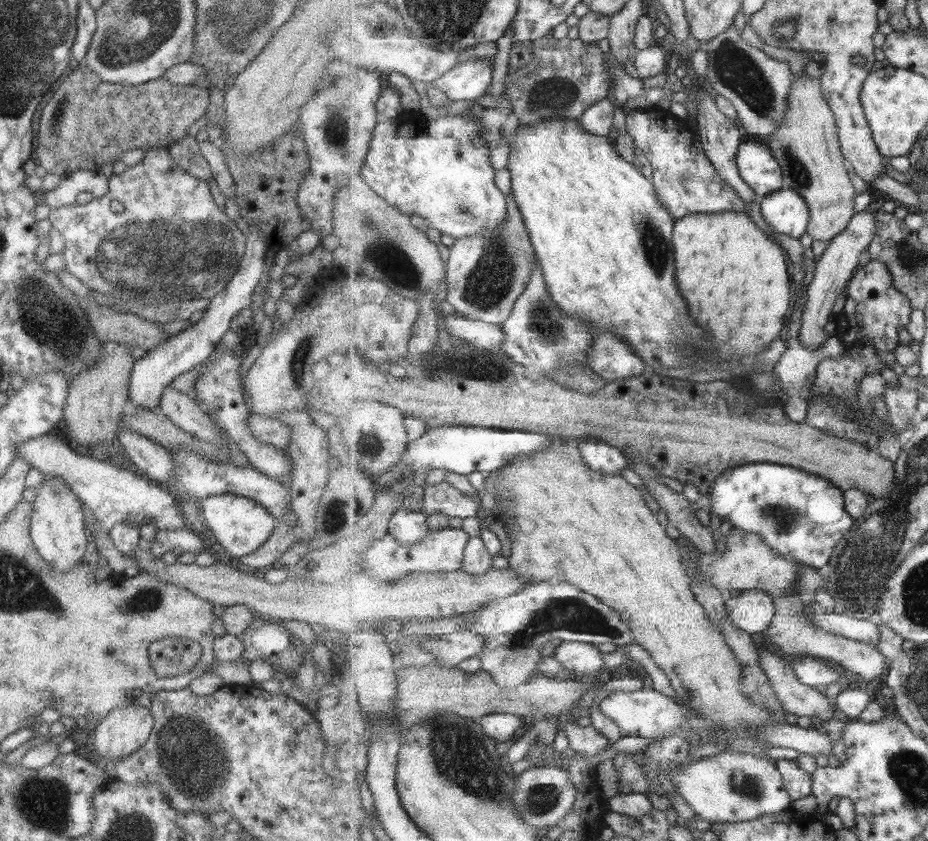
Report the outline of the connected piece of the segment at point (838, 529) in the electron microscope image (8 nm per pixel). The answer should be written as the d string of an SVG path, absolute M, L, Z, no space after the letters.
M748 464L722 474L715 486L712 486L711 512L721 520L729 520L740 532L760 534L766 542L785 556L794 556L797 563L818 571L831 564L836 547L840 541L859 524L852 514L848 513L845 492L834 485L830 479L820 477L804 469L782 464Z

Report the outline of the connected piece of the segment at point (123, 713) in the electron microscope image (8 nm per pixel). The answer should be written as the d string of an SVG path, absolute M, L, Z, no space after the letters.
M131 703L112 710L94 727L95 750L103 758L115 762L132 755L148 740L154 726L154 716L148 707Z

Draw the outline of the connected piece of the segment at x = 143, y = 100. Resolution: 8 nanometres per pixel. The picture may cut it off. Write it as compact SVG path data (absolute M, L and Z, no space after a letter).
M81 65L68 75L48 100L40 116L36 160L44 166L47 174L67 175L76 170L100 170L104 164L118 161L118 158L135 148L144 151L160 146L169 146L188 135L188 129L206 114L209 107L209 90L196 85L178 85L166 78L149 81L140 85L111 84L103 82L100 75Z

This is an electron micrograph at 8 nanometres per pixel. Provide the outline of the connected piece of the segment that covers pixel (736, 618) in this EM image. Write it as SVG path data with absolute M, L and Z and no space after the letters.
M766 589L742 591L742 595L726 600L730 611L728 621L750 634L764 632L774 624L778 605L772 594Z

